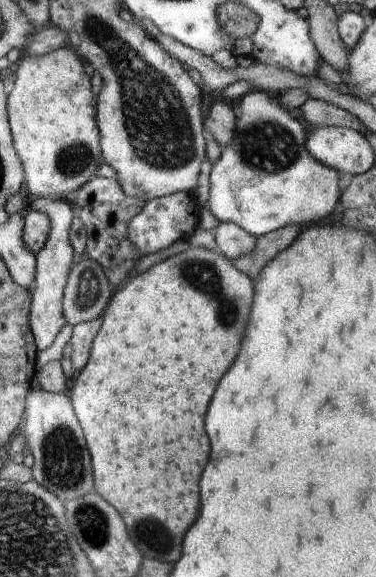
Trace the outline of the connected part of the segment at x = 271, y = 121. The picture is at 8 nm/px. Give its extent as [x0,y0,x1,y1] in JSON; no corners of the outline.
[207,89,340,238]

